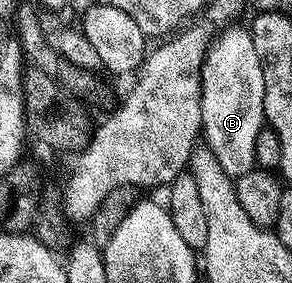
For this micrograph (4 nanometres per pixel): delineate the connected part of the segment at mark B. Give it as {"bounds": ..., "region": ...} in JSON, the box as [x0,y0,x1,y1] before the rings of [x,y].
{"bounds":[200,25,264,177],"region":[[[228,25],[215,36],[204,52],[204,63],[200,67],[200,129],[203,142],[214,153],[218,165],[233,177],[256,167],[254,145],[264,122],[264,82],[262,81],[262,61],[258,49],[254,49],[252,32],[247,26]]]}

